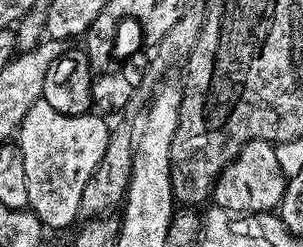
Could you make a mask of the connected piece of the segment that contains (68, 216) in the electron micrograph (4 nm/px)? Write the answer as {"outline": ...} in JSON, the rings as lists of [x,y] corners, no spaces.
{"outline":[[[42,99],[36,101],[34,107],[30,107],[30,111],[26,111],[18,130],[18,144],[26,166],[28,209],[40,220],[45,230],[64,229],[67,225],[77,224],[82,203],[82,187],[90,183],[90,175],[94,175],[94,167],[98,167],[102,155],[106,152],[110,125],[103,120],[107,121],[103,116],[92,111],[82,115],[62,115],[62,111],[54,111],[54,107],[50,107],[50,103]]]}

